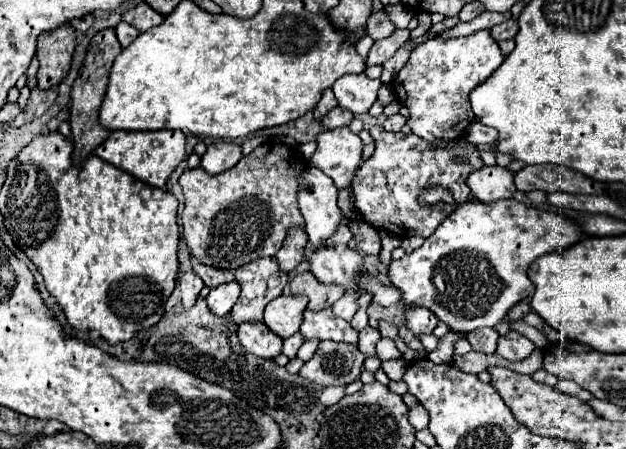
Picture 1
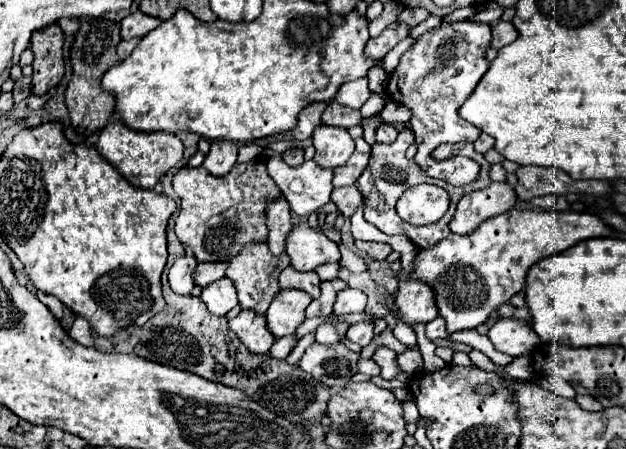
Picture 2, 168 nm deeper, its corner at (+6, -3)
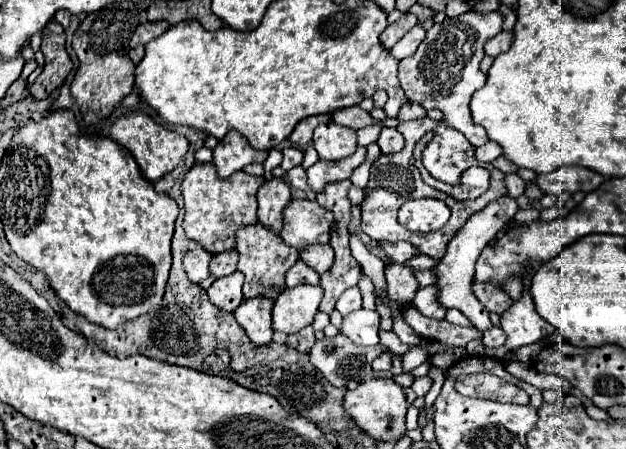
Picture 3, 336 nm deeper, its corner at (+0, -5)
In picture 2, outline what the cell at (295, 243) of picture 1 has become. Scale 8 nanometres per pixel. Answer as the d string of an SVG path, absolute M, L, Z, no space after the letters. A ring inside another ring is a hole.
M283 194L267 206L265 216L267 216L267 228L269 228L267 246L273 256L281 256L281 252L285 252L285 236L293 226L291 210L287 208Z

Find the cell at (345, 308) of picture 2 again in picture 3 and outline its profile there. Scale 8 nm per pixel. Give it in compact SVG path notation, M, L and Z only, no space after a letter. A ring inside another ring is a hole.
M359 288L345 290L345 294L341 294L341 298L339 298L339 302L337 302L335 308L337 308L343 316L347 316L347 314L351 314L351 312L355 312L355 310L361 308L361 300L363 300L363 296L361 296Z

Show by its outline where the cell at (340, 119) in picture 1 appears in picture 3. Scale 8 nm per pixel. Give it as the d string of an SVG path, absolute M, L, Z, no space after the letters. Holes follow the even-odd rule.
M349 106L349 108L341 108L333 112L333 122L337 122L339 126L347 126L353 130L359 130L363 126L375 124L375 120L371 118L369 112L361 110L359 106Z

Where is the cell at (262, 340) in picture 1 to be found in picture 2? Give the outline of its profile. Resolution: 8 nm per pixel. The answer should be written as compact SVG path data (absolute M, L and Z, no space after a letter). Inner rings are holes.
M241 310L235 318L229 320L229 328L241 338L245 348L253 354L267 354L275 342L267 328L267 320L263 314Z

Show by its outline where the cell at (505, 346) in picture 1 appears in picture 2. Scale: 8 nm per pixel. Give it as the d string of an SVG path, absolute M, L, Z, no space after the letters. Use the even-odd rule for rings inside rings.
M499 318L489 330L489 340L499 352L511 356L527 356L539 344L539 336L531 324L517 318Z

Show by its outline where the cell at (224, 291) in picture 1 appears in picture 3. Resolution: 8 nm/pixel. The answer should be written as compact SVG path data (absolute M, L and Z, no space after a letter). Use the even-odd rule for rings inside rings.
M233 272L231 276L215 280L207 290L207 296L217 308L225 312L235 312L235 308L239 308L239 304L243 302L241 286L243 286L243 274Z

